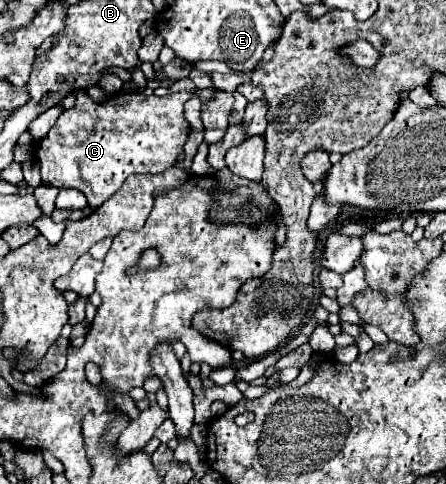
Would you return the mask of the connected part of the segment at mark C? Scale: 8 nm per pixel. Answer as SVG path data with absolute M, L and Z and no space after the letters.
M215 89L179 91L165 97L119 91L105 103L95 103L85 91L79 91L75 107L61 113L49 135L45 135L35 149L43 183L59 189L75 187L85 193L89 207L97 209L119 191L129 175L163 173L177 163L177 157L183 153L183 145L193 131L183 115L183 105L193 95L203 103L209 103Z

